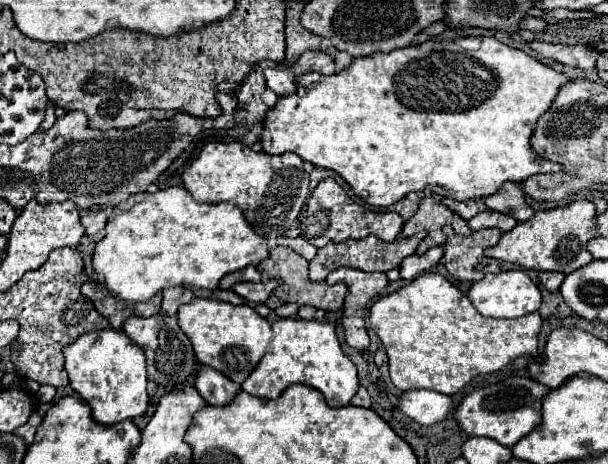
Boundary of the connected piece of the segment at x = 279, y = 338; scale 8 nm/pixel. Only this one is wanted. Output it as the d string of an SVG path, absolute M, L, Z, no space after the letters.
M291 317L277 320L273 324L273 340L265 356L251 376L241 384L241 390L259 398L277 398L287 386L297 382L319 390L331 408L347 406L355 396L359 388L357 368L343 354L333 324Z

